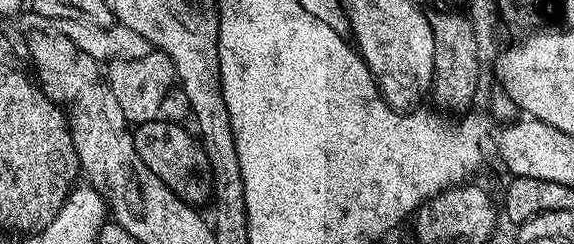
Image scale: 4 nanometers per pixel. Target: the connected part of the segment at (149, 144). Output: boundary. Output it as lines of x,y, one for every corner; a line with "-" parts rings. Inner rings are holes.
144,122
133,129
136,154
140,154
144,166
172,190
186,204
202,206
211,199
214,190
214,171
210,169
208,158
201,143
190,136
178,122

